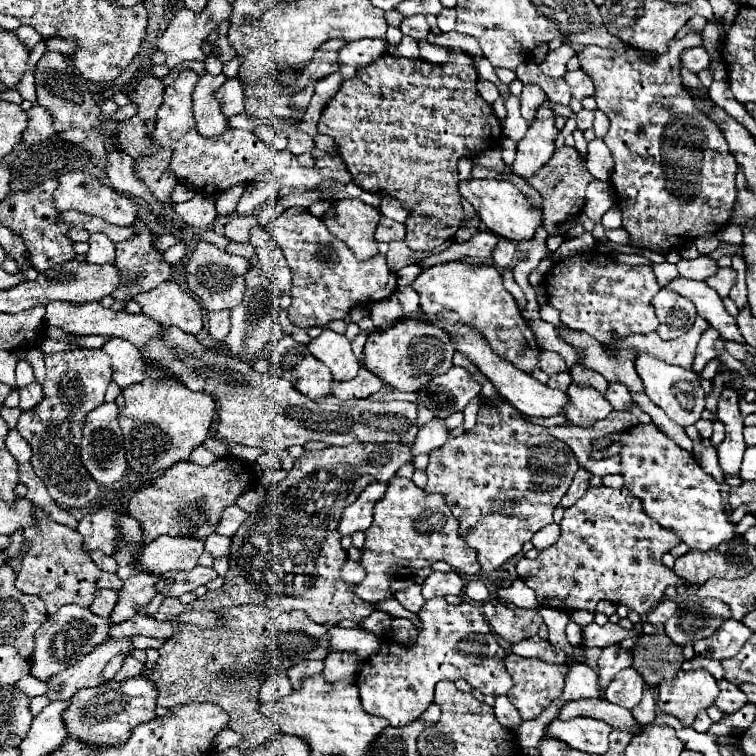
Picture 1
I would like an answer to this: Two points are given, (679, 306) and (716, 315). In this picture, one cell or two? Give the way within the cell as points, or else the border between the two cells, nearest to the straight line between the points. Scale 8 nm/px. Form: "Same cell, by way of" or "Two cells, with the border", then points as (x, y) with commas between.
Two cells, with the border (668, 288), (672, 289), (673, 291), (676, 291), (677, 293), (679, 293), (679, 295), (682, 295), (683, 297), (690, 299), (695, 304), (697, 315)

